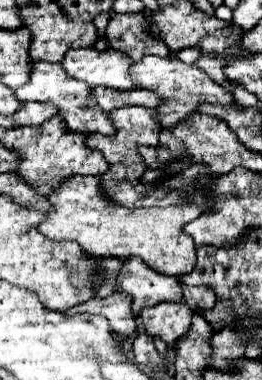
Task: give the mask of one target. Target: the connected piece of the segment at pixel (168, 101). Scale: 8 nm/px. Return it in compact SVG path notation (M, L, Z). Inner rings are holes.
M145 56L139 62L133 62L129 66L129 76L133 82L139 84L143 90L155 92L163 102L155 108L157 122L167 128L175 118L183 118L183 114L191 114L191 110L197 110L201 102L209 104L231 104L235 102L231 92L215 84L203 70L199 70L195 64L185 64L179 58L159 58L159 56Z

